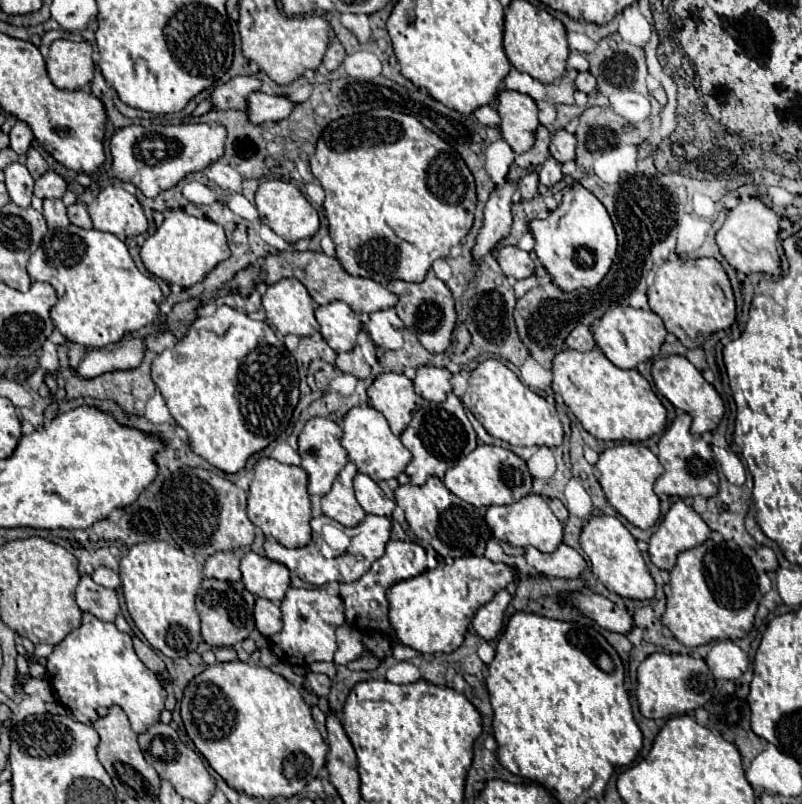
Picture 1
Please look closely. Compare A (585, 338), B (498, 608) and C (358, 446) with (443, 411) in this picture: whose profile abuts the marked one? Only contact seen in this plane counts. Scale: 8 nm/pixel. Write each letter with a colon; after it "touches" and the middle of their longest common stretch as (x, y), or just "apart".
A: apart
B: apart
C: touches (407, 450)

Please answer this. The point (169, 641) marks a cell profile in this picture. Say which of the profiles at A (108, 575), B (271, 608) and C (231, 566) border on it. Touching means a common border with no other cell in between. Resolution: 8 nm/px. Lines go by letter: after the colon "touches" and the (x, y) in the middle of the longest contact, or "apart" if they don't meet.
A: touches (120, 579)
B: apart
C: touches (202, 569)

